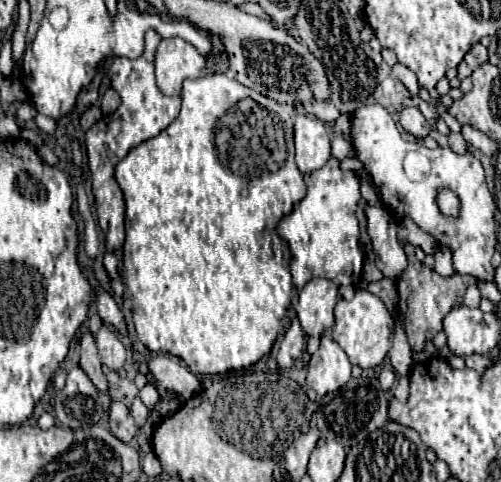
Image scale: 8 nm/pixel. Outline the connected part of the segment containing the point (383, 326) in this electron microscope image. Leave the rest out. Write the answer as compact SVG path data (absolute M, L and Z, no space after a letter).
M360 289L350 301L340 299L334 315L336 315L336 323L332 327L332 339L346 351L350 363L360 365L362 369L380 365L392 345L390 339L394 331L394 319L386 309L384 301L378 295L366 289Z

